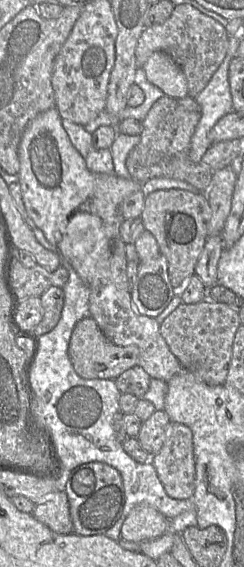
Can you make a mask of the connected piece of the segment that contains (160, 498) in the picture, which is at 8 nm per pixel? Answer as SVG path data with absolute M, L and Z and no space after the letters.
M35 228L33 233L37 241L44 248L58 254L61 266L69 273L68 281L62 287L64 292L64 305L61 317L57 325L50 332L38 336L39 350L29 375L34 401L34 430L38 435L45 437L51 443L56 470L61 472L72 471L78 466L89 462L103 462L118 470L123 480L125 505L120 518L105 533L108 538L114 541L121 539L122 525L130 511L138 504L150 505L168 518L170 520L170 528L168 531L170 532L181 534L186 528L197 526L197 512L193 499L178 500L169 497L158 478L153 464L150 461L147 463L135 461L125 452L122 443L116 439L113 429L113 419L120 410L119 398L122 393L118 390L115 381L113 379L85 379L80 377L74 370L68 355L68 348L76 323L83 318L91 317L89 310L90 287L82 281L58 248L46 239L41 229Z

